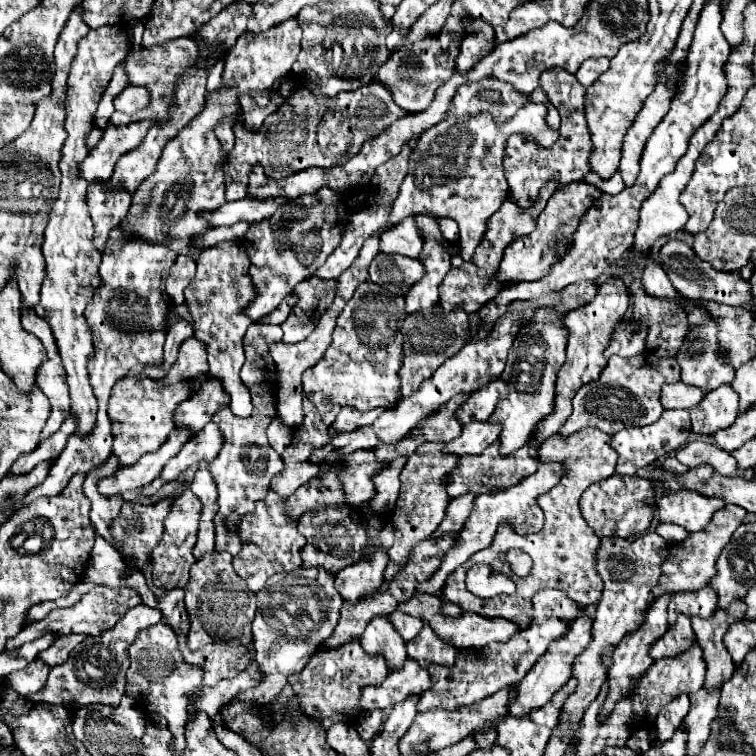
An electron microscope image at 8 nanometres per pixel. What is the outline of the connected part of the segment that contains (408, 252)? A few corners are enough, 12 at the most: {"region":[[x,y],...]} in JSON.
{"region":[[415,220],[383,234],[381,252],[419,258],[423,236]]}

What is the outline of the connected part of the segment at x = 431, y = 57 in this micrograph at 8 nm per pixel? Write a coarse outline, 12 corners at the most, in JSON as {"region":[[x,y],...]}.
{"region":[[439,38],[393,52],[379,68],[407,114],[429,108],[453,76],[459,44]]}

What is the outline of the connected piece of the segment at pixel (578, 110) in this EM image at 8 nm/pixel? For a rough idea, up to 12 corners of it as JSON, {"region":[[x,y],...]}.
{"region":[[561,68],[539,86],[561,116],[559,140],[541,148],[509,136],[509,196],[531,208],[539,190],[585,182],[591,136],[585,88]]}

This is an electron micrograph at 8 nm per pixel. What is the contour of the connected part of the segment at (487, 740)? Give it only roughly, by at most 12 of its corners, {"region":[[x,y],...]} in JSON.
{"region":[[477,732],[475,742],[481,750],[491,748],[495,732]]}

